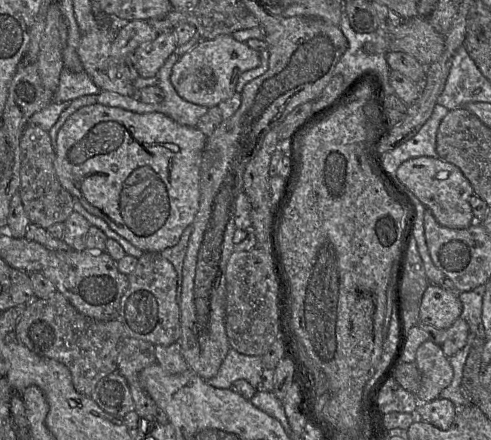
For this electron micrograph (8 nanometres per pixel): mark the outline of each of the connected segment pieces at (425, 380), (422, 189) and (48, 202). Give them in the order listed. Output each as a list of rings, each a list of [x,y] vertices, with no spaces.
[[[431,340],[420,345],[415,363],[421,372],[421,387],[416,393],[421,402],[430,402],[438,397],[453,379],[453,368],[442,347]]]
[[[434,157],[412,158],[398,167],[396,177],[432,213],[440,225],[453,229],[464,229],[475,222],[469,203],[474,190],[457,166]]]
[[[27,125],[20,139],[20,150],[21,169],[18,192],[30,223],[47,229],[56,223],[65,222],[73,212],[74,198],[57,178],[54,167],[55,149],[49,132],[37,125]]]

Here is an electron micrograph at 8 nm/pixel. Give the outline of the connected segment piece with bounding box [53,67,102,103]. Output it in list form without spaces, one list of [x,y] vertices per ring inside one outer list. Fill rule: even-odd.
[[[64,67],[60,73],[53,101],[63,103],[81,96],[98,94],[101,91],[84,71],[73,72]]]

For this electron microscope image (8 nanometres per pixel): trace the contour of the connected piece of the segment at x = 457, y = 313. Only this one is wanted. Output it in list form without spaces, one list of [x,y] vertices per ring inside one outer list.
[[[429,284],[419,311],[420,321],[438,329],[449,328],[462,314],[461,301],[439,285]]]

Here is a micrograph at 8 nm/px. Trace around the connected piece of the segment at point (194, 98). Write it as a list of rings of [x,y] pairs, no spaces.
[[[231,35],[213,40],[200,40],[195,47],[180,56],[171,72],[171,83],[184,100],[210,108],[233,97],[239,77],[260,65],[259,53]]]

